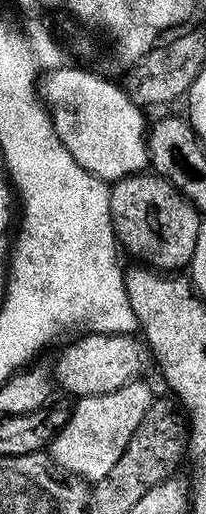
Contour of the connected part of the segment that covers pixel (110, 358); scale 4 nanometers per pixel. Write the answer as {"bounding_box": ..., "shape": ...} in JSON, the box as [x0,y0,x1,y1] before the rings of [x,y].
{"bounding_box":[53,333,149,399],"shape":[[[84,333],[84,338],[67,346],[55,362],[53,378],[63,390],[75,394],[76,399],[101,396],[142,379],[149,366],[149,351],[138,337],[129,334]]]}

